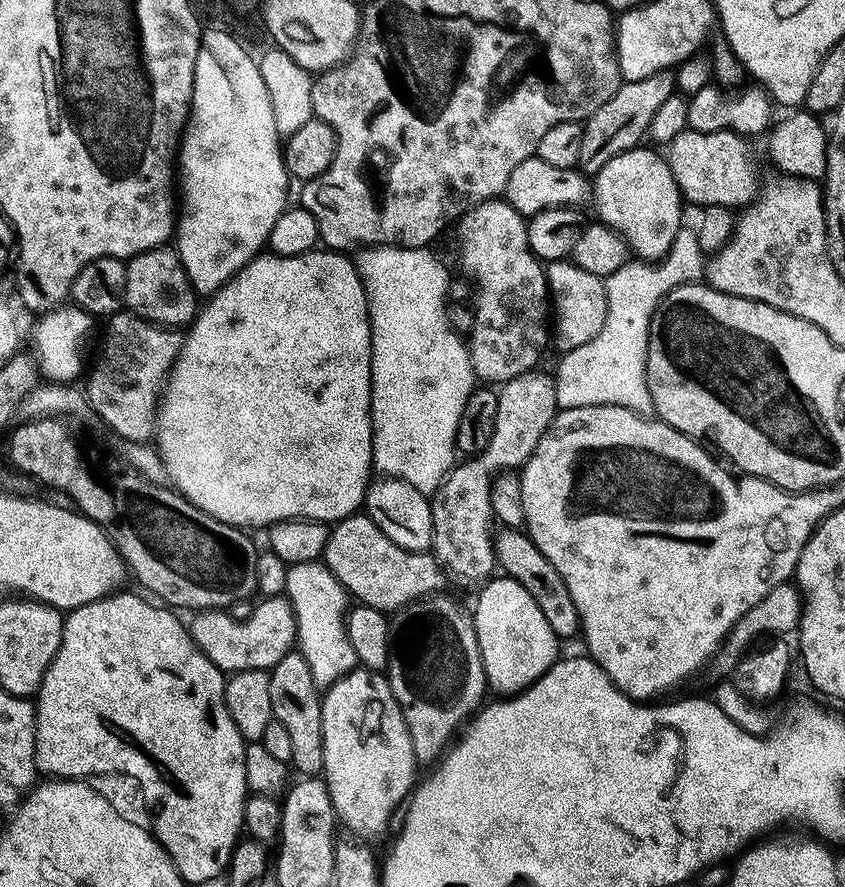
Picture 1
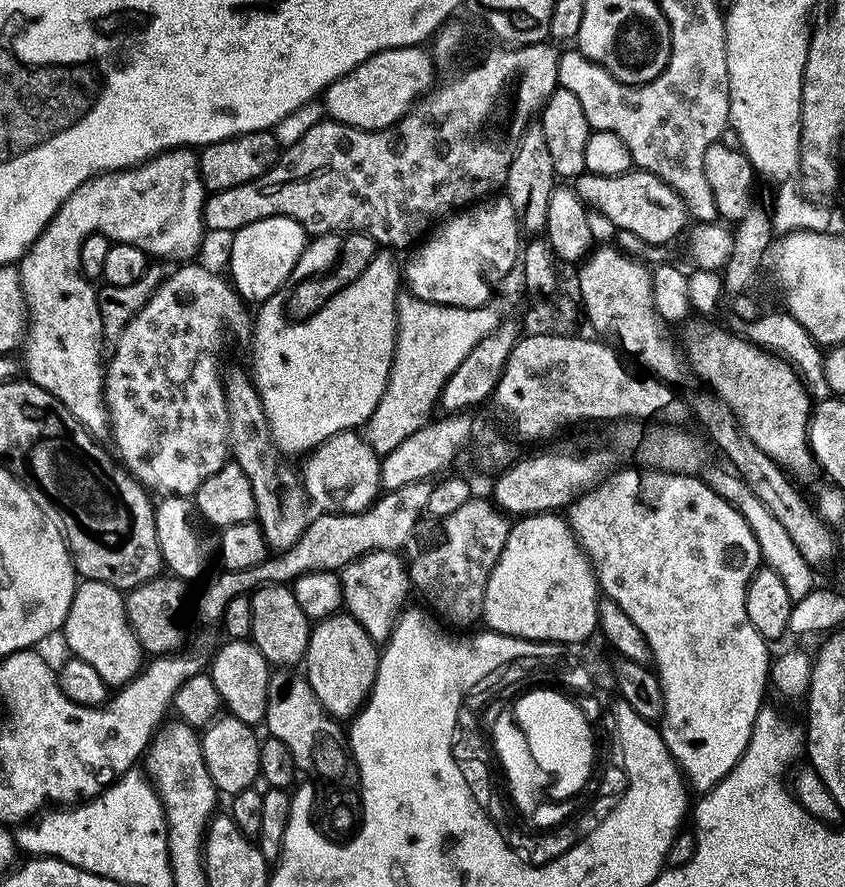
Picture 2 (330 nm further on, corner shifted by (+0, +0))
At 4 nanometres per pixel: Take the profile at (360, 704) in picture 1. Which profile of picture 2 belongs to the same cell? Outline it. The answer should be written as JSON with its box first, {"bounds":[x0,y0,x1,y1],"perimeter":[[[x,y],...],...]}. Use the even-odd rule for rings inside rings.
{"bounds":[302,614,380,718],"perimeter":[[[349,614],[328,616],[311,625],[302,668],[304,666],[303,671],[313,694],[329,716],[350,718],[363,707],[376,681],[378,665],[380,658],[377,645]]]}

